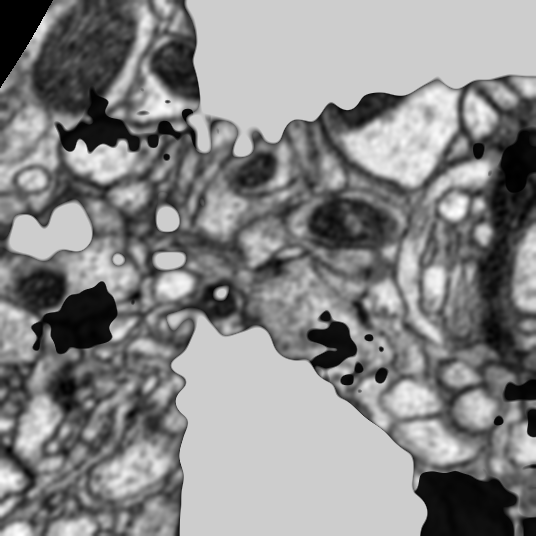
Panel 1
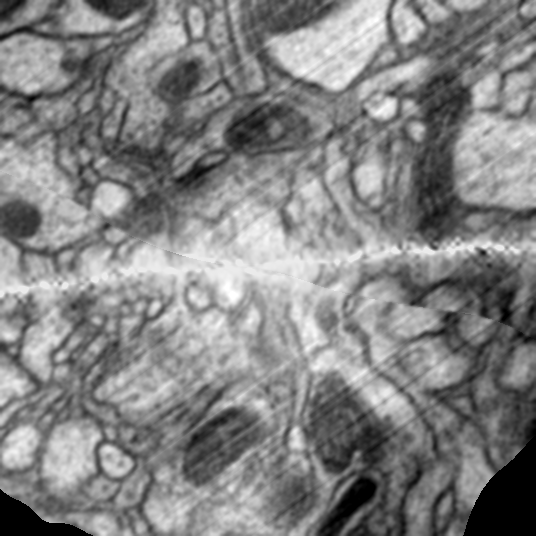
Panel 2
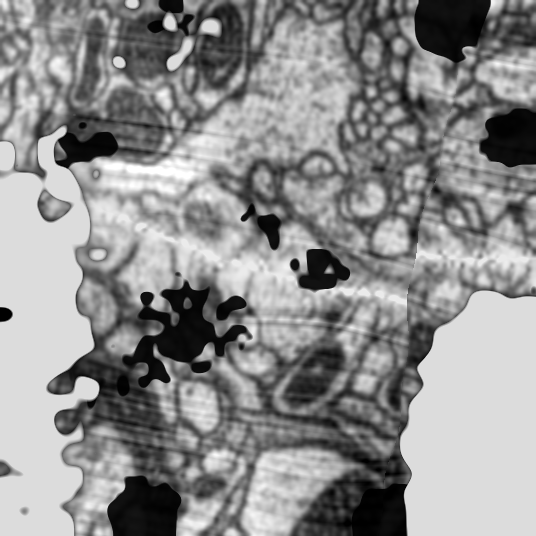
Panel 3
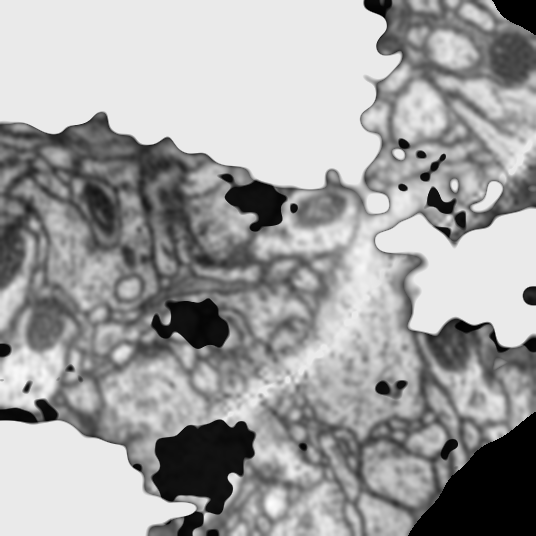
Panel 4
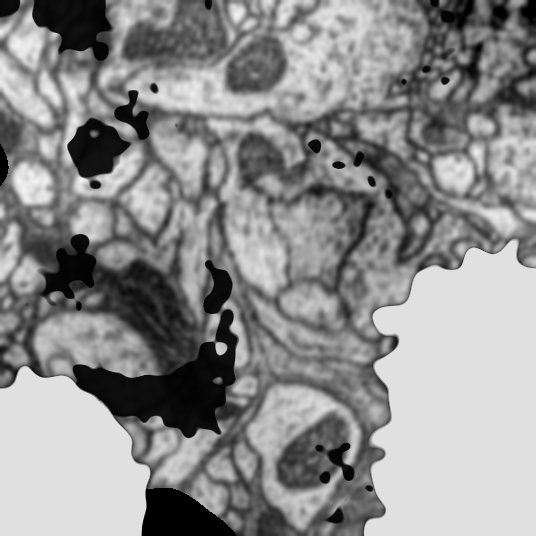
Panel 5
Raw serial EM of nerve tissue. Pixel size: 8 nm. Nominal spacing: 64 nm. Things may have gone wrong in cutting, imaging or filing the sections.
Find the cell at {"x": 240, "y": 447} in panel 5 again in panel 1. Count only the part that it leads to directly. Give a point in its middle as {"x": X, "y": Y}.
{"x": 478, "y": 117}

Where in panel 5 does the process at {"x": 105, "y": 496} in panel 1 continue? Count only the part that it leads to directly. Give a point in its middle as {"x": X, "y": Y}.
{"x": 364, "y": 33}

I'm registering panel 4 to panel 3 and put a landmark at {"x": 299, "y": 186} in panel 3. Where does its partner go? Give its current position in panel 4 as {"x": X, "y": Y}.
{"x": 289, "y": 311}

